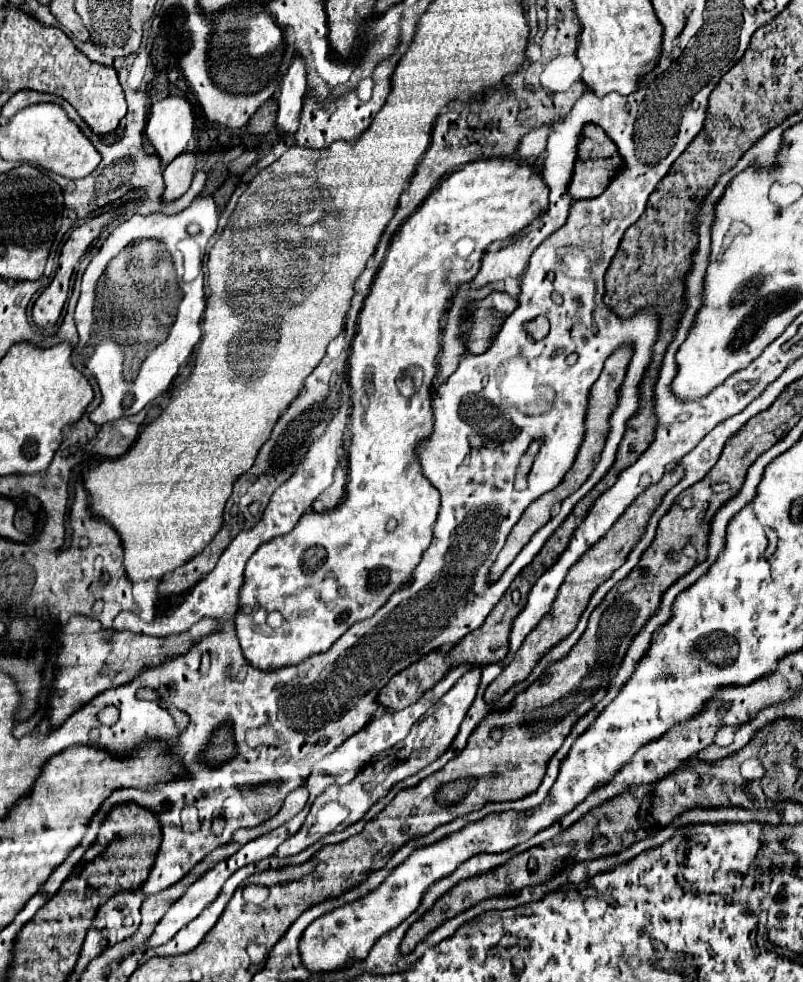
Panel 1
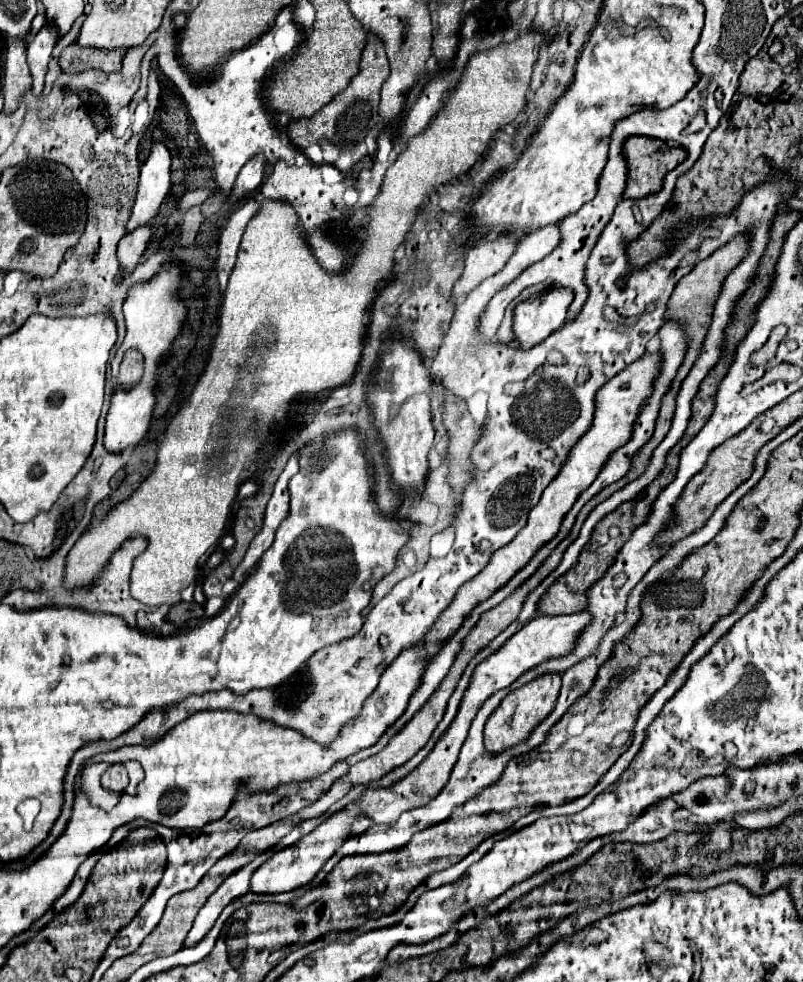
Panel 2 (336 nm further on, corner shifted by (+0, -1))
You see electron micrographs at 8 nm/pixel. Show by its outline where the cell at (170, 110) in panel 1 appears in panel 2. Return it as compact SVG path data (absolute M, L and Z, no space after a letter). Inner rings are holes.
M156 141L140 171L140 183L138 183L132 217L128 221L128 231L154 219L166 193L170 191L170 165L172 165L172 155L168 147Z

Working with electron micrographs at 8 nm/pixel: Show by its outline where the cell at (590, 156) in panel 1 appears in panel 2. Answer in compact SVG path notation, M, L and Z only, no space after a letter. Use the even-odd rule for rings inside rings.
M636 135L624 141L622 153L628 163L628 181L622 195L624 199L640 199L660 191L664 175L686 157L680 147L670 147L660 139Z

